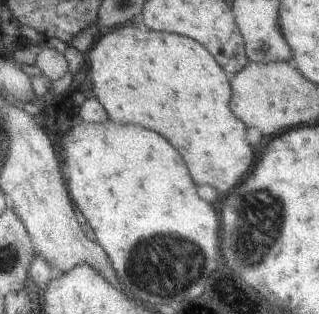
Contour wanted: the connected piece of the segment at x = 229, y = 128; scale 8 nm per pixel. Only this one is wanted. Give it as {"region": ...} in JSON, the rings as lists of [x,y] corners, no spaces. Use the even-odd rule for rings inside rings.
{"region":[[[125,24],[103,35],[88,51],[93,93],[109,110],[111,120],[117,120],[119,124],[139,124],[143,128],[161,132],[161,136],[165,136],[181,152],[197,184],[209,184],[219,192],[227,192],[233,188],[237,178],[251,164],[253,150],[245,140],[247,126],[239,118],[235,118],[229,108],[233,94],[229,74],[217,64],[205,45],[179,33],[139,29]]]}

